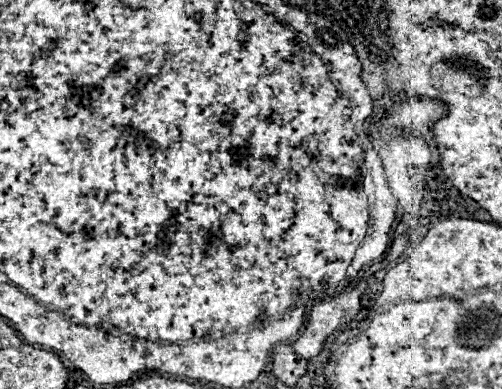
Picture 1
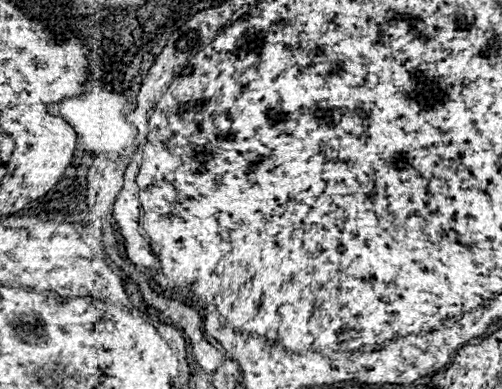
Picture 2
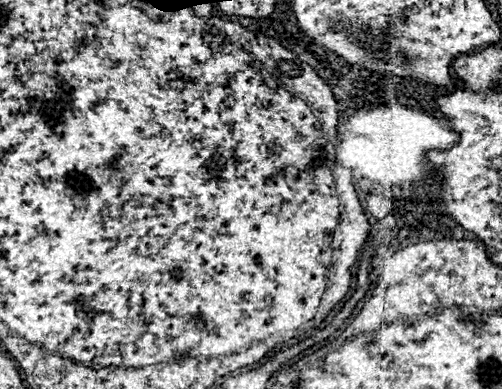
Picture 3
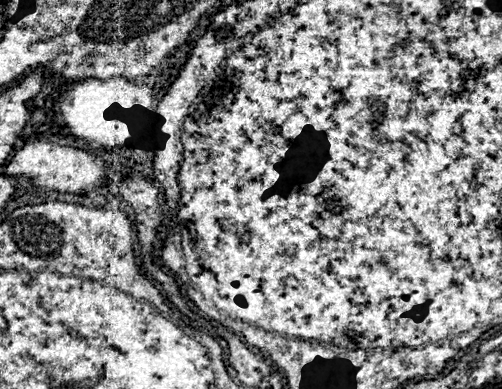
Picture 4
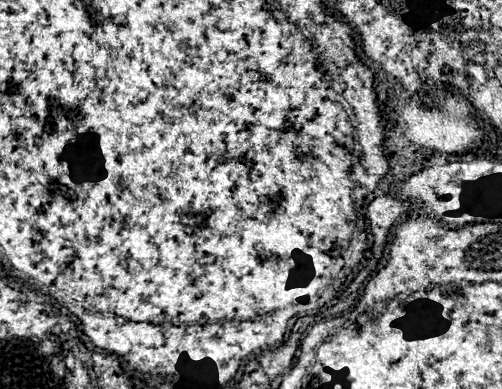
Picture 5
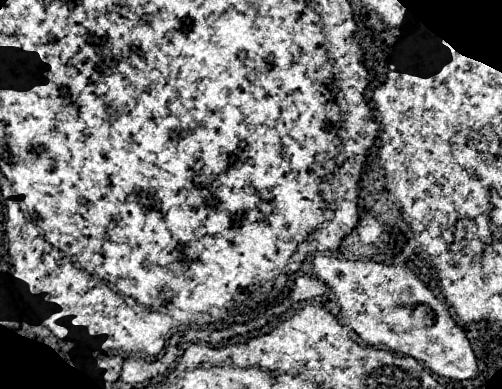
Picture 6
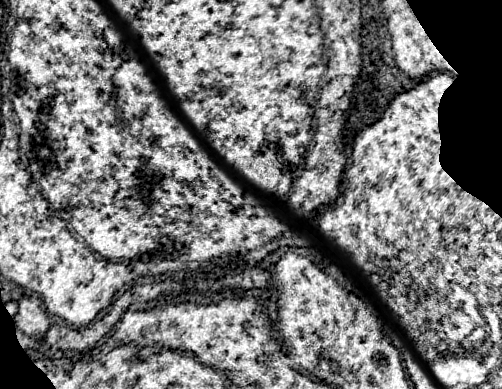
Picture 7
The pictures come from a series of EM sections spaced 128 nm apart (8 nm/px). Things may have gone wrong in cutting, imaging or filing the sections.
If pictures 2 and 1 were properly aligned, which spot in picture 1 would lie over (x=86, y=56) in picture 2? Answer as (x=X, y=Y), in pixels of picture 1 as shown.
(x=420, y=53)

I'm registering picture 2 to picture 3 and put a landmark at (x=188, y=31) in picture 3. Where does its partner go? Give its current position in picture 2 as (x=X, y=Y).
(x=293, y=3)

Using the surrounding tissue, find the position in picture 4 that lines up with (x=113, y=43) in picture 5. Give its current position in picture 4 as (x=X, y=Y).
(x=448, y=86)

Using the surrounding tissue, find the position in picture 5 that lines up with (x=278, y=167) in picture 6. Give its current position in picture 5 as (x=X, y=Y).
(x=275, y=129)

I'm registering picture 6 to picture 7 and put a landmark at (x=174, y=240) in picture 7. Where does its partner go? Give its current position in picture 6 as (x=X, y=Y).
(x=202, y=279)

